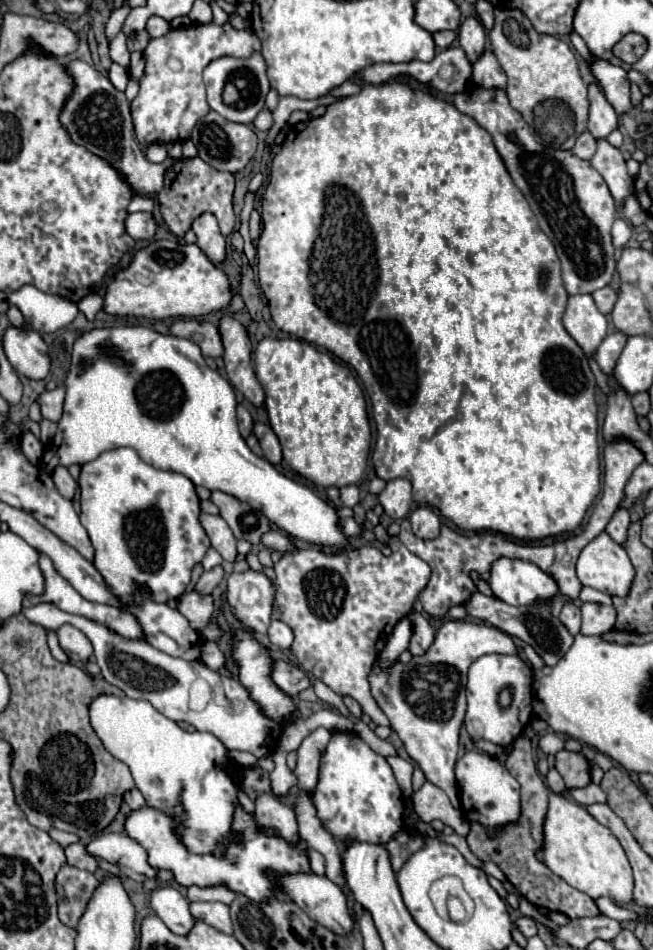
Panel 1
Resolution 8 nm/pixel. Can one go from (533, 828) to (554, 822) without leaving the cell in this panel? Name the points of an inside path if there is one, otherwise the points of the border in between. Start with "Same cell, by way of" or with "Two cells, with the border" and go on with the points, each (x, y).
Two cells, with the border (550, 792), (548, 808), (546, 808), (543, 823), (542, 845), (536, 852), (537, 859), (544, 863), (555, 875), (569, 883), (571, 887), (588, 895)

